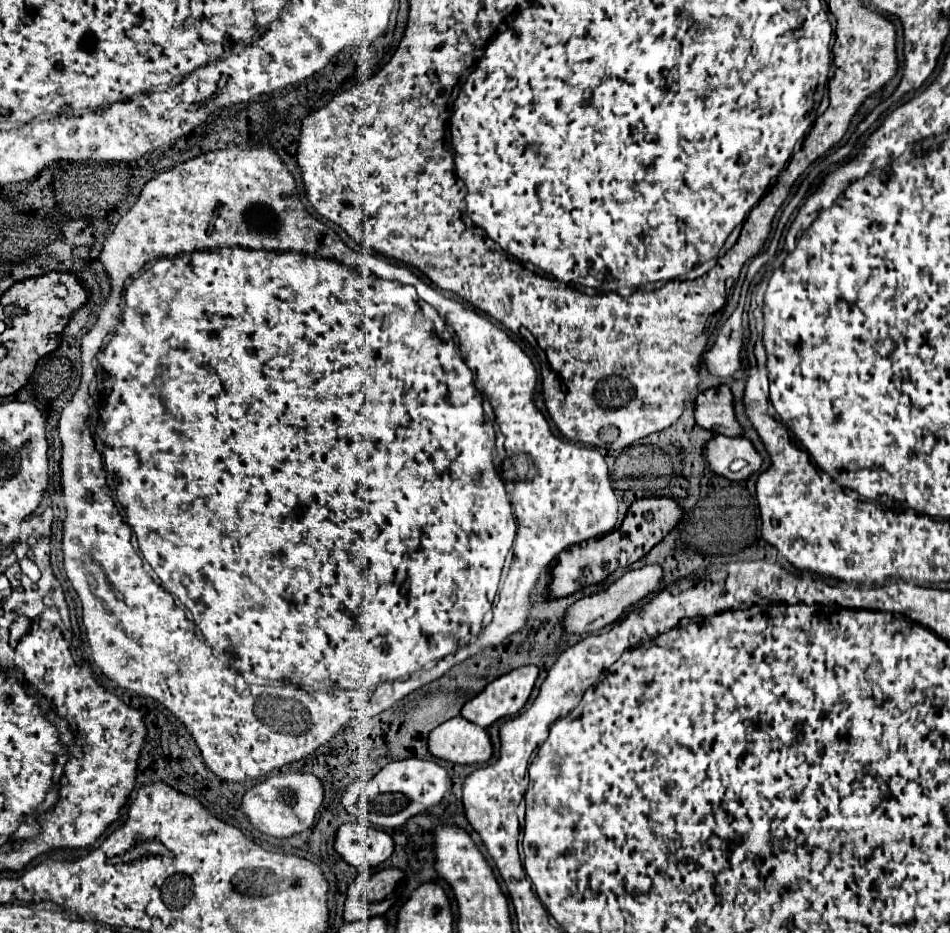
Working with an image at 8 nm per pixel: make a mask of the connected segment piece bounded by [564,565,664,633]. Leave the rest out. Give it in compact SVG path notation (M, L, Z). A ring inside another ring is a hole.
M644 565L640 569L626 571L608 589L604 589L604 591L600 591L596 595L584 597L584 599L576 601L572 607L568 607L568 611L564 615L564 629L570 631L570 633L594 633L600 627L612 625L624 613L626 607L630 607L630 605L638 603L640 599L648 597L660 585L662 577L664 577L664 569L660 565Z

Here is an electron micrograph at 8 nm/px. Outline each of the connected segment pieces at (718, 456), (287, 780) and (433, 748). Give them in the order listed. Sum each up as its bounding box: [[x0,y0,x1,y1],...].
[[704,435,762,481],[242,773,324,837],[428,715,494,765]]

